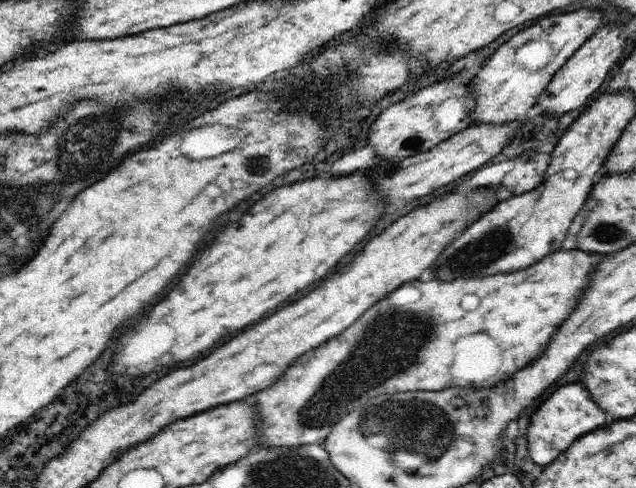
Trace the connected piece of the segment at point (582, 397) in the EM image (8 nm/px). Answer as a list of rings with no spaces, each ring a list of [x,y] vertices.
[[[564,385],[560,387],[546,403],[540,405],[540,409],[530,417],[528,427],[528,449],[532,455],[532,461],[538,465],[550,465],[562,451],[566,451],[574,439],[578,439],[584,433],[590,433],[604,425],[604,411],[596,405],[596,401],[590,397],[584,385]]]

